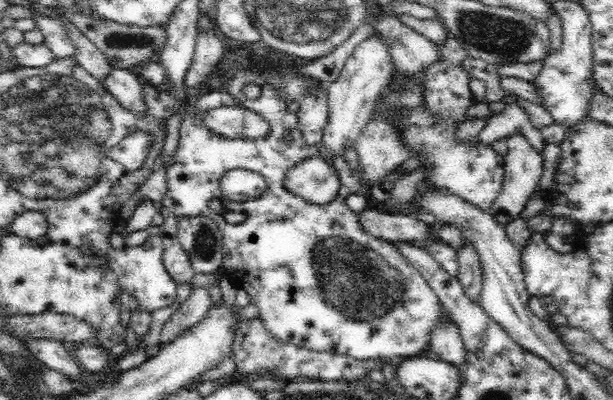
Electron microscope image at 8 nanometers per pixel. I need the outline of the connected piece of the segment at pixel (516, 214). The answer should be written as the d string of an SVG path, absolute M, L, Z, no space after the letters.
M512 135L508 137L507 146L509 150L503 158L505 166L500 193L496 201L492 201L492 207L488 210L500 228L506 228L521 217L521 213L539 188L538 181L542 177L543 169L540 151L535 150L525 137Z

